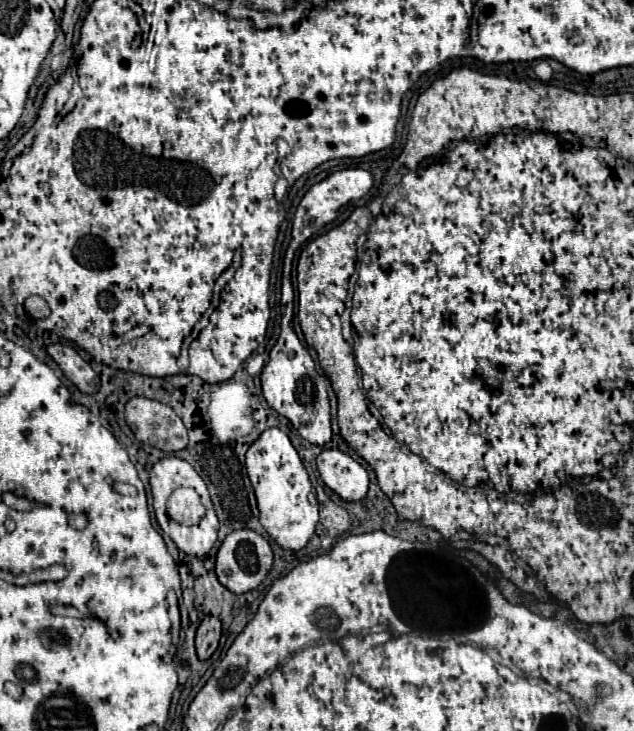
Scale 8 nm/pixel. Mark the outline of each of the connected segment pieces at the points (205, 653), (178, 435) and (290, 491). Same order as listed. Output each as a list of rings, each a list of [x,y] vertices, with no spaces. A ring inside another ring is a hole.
[[[206,616],[196,632],[196,652],[200,660],[208,660],[220,642],[220,620]]]
[[[136,396],[125,405],[125,420],[140,442],[152,442],[162,452],[178,452],[188,444],[188,432],[178,414],[158,402],[144,396]]]
[[[278,428],[264,430],[260,438],[248,448],[244,466],[258,500],[260,524],[264,530],[276,540],[280,548],[302,550],[318,524],[318,508],[308,504],[306,496],[312,490],[312,484],[290,438]]]

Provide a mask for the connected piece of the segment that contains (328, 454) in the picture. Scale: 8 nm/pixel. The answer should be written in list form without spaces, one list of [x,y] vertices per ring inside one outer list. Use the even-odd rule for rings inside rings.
[[[324,450],[318,456],[318,472],[324,484],[346,502],[358,502],[368,492],[368,472],[340,450]]]

